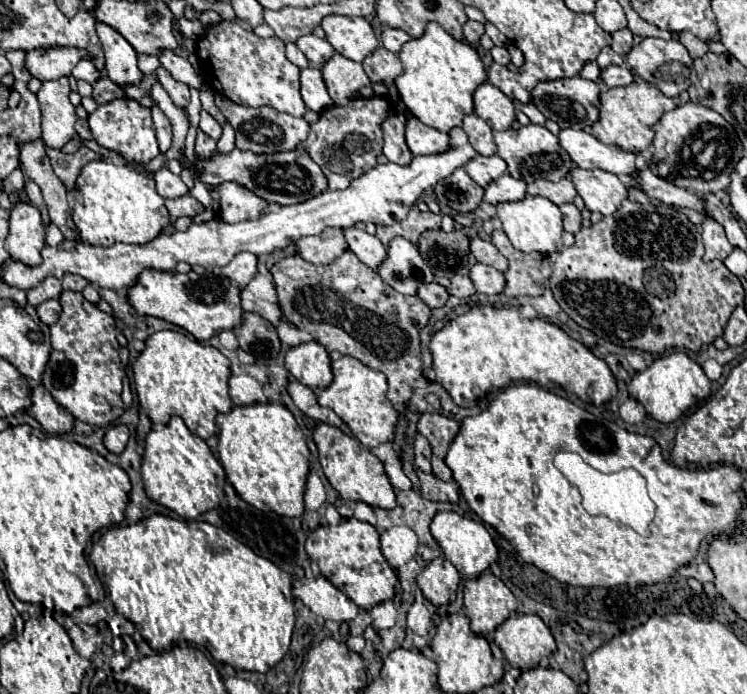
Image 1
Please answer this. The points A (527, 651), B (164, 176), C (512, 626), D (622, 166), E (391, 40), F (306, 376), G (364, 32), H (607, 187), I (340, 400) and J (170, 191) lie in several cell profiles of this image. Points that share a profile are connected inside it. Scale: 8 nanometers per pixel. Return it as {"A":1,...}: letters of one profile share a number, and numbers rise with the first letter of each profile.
{"A":1,"B":2,"C":1,"D":3,"E":4,"F":5,"G":6,"H":7,"I":8,"J":2}

